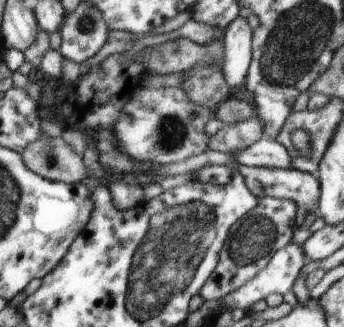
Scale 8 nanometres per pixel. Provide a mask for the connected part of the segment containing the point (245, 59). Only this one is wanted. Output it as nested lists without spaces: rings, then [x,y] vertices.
[[[238,16],[225,30],[222,74],[232,93],[243,91],[252,60],[254,31],[246,19]]]

